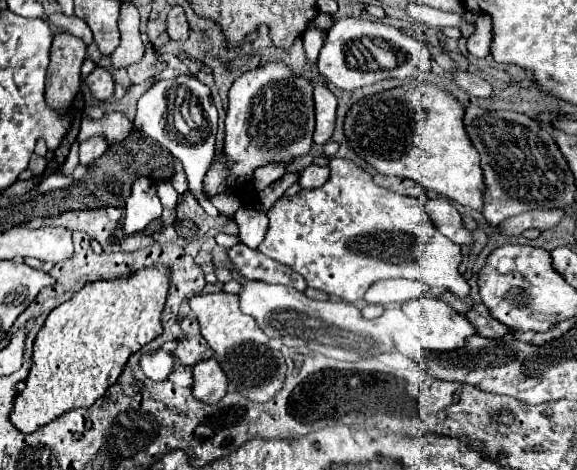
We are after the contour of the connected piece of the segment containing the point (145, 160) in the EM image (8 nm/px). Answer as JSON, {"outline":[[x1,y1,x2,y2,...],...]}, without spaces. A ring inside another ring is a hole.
{"outline":[[133,129,127,139,111,145,99,159,95,159,79,181,65,187,65,193,69,195,67,197,69,207,65,207,65,209,79,209,85,203,91,203,85,207,99,205,99,207,123,209,125,199,129,197,131,187,139,177,149,177,153,181,167,181,173,175,175,175,175,159,171,157,171,153,167,153,167,149,163,149,161,145,153,143,145,133,139,133,137,129],[81,191,91,191,91,195,87,195,89,199,81,197,83,195]]}

